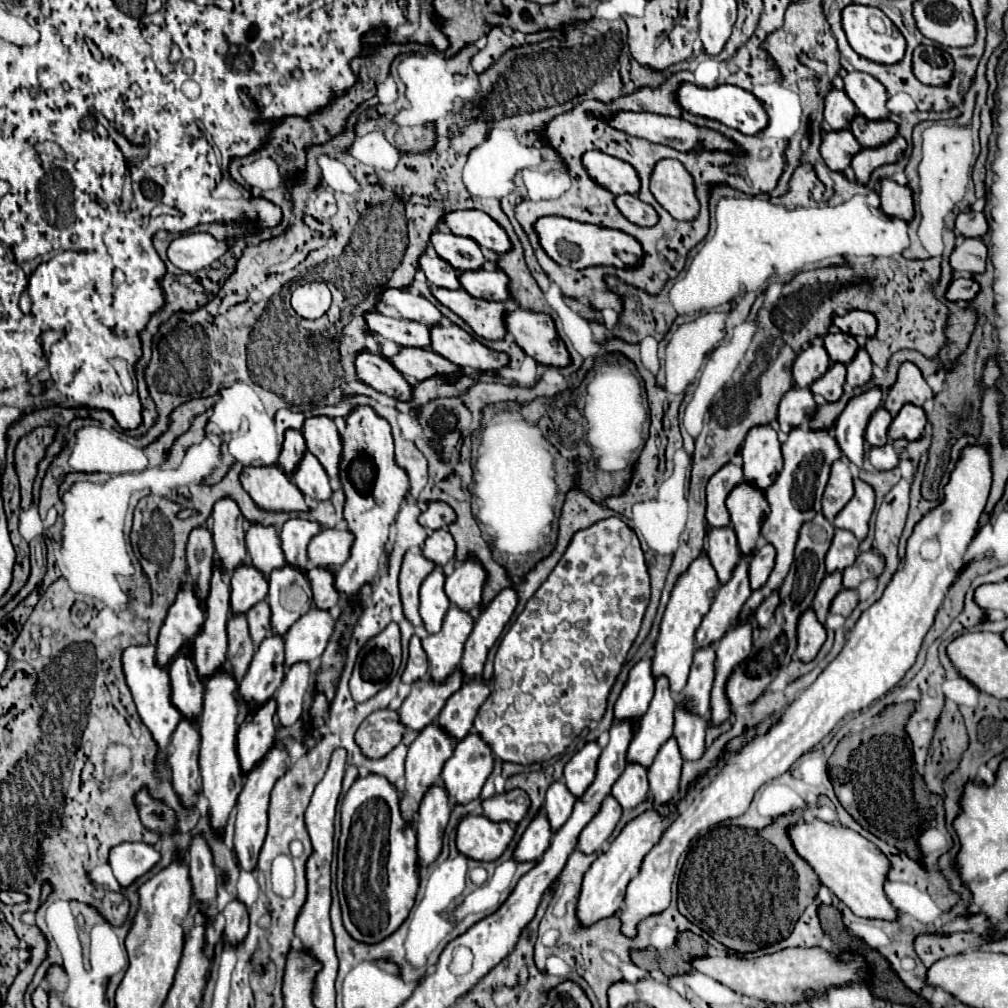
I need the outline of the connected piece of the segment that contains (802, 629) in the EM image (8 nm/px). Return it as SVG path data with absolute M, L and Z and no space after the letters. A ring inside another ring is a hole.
M813 609L801 613L797 621L797 657L811 661L825 641L825 627L819 623Z

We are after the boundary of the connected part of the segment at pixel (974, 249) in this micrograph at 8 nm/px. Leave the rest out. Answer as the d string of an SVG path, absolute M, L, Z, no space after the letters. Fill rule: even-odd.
M965 239L959 243L951 257L949 263L955 273L983 273L985 271L985 259L987 259L987 247L983 245L981 239Z

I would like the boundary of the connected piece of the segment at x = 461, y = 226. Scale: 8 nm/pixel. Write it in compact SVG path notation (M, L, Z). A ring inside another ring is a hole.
M477 209L449 211L443 215L443 223L451 229L451 233L469 237L477 241L479 247L487 247L495 253L505 253L511 249L507 233L483 211Z

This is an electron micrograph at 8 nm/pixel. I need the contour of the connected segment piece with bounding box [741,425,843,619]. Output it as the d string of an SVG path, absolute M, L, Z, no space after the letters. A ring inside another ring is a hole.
M795 427L789 435L787 441L781 445L783 449L783 469L779 473L779 477L765 489L767 501L771 505L771 511L761 527L761 535L767 539L767 543L771 543L777 549L777 557L775 557L775 567L771 571L769 581L759 589L753 591L751 597L747 599L743 611L741 611L741 619L745 619L745 615L753 613L757 609L757 605L773 591L779 589L791 563L793 563L793 549L795 549L795 539L799 535L799 527L813 519L819 511L821 511L821 495L823 489L827 485L829 479L829 471L833 461L841 459L841 449L837 445L835 433L833 429L825 427L825 429L809 429L809 427Z

